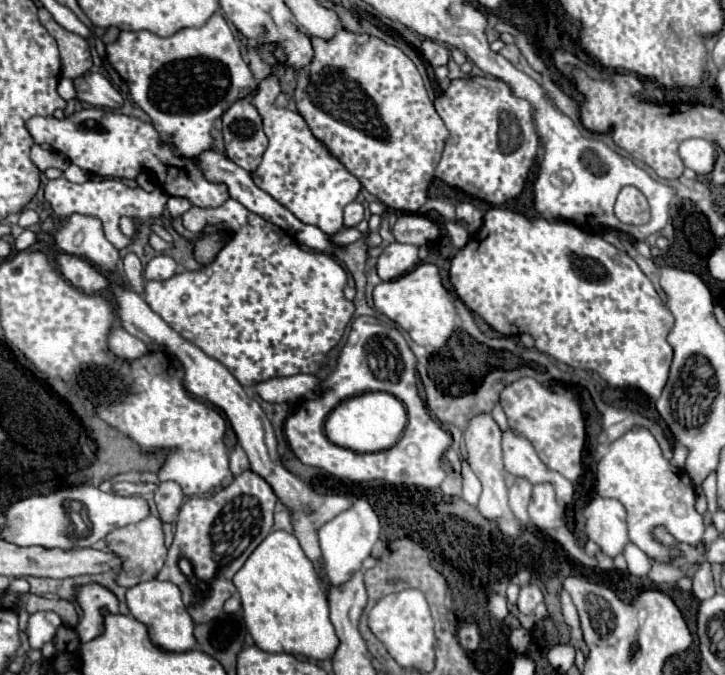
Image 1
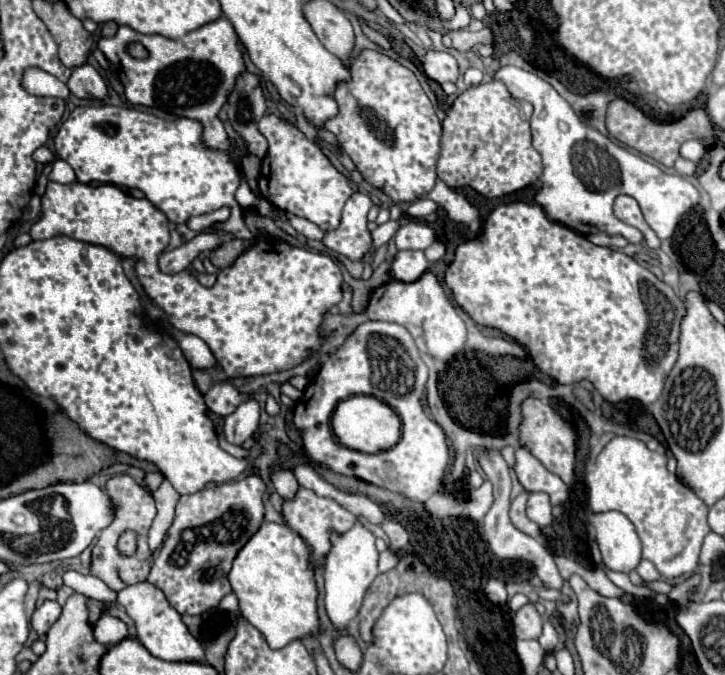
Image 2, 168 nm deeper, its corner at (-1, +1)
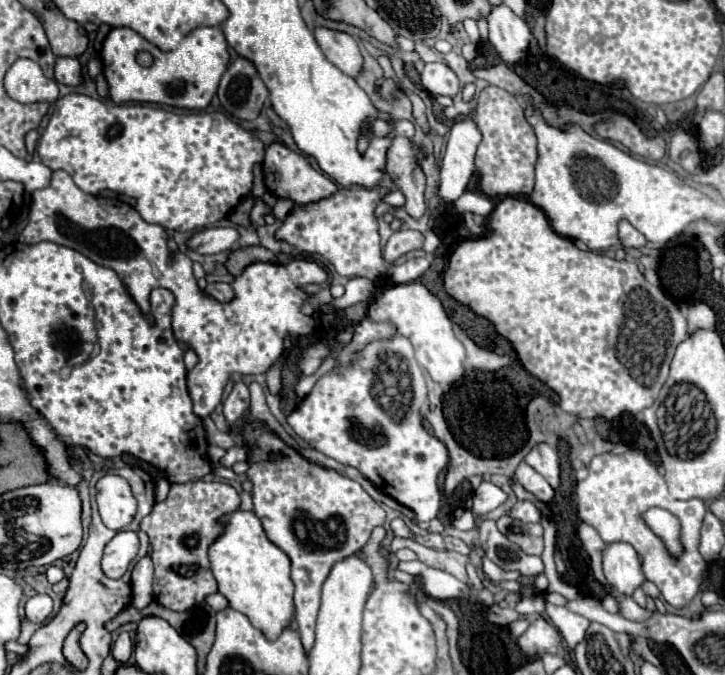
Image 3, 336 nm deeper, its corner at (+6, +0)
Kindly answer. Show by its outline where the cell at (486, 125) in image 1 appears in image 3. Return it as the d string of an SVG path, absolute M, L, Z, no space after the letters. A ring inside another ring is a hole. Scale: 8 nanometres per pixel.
M488 85L482 89L472 111L472 121L482 133L482 143L476 153L476 177L478 189L488 195L530 195L534 187L534 165L536 165L536 137L530 127L530 145L528 145L528 121L524 119L524 109L518 99L506 89Z

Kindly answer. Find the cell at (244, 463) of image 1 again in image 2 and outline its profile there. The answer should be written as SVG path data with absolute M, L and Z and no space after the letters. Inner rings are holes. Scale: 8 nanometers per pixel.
M249 398L249 400L241 402L235 408L235 412L231 412L225 418L225 428L223 428L225 438L231 444L241 446L259 428L259 412L261 412L261 406L255 398Z

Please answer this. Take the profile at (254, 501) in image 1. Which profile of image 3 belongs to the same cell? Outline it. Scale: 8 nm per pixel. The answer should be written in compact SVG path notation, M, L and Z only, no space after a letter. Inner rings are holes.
M198 481L188 485L172 485L168 497L156 503L152 513L142 519L140 529L146 531L152 545L154 561L154 597L172 611L188 611L218 591L210 571L208 547L222 535L220 519L240 509L240 493L225 482Z

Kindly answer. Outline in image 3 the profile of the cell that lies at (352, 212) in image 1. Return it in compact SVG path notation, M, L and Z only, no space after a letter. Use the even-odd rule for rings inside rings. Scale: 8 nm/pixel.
M338 189L330 199L292 209L288 219L276 231L276 239L284 239L294 245L298 251L306 251L310 255L322 255L328 259L334 269L344 277L366 277L376 281L388 273L388 265L382 259L378 221L374 217L374 209L384 195L384 189Z

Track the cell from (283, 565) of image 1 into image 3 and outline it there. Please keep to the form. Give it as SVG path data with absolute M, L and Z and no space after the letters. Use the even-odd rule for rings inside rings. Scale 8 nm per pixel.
M236 511L224 517L224 521L228 521L224 533L210 545L210 565L212 565L212 573L218 581L218 591L228 599L230 607L244 613L250 623L260 629L264 633L264 637L268 641L274 641L280 637L280 633L290 627L290 621L294 617L294 583L290 579L290 559L288 555L276 547L264 533L264 527L260 523L260 519L250 513L250 511Z

